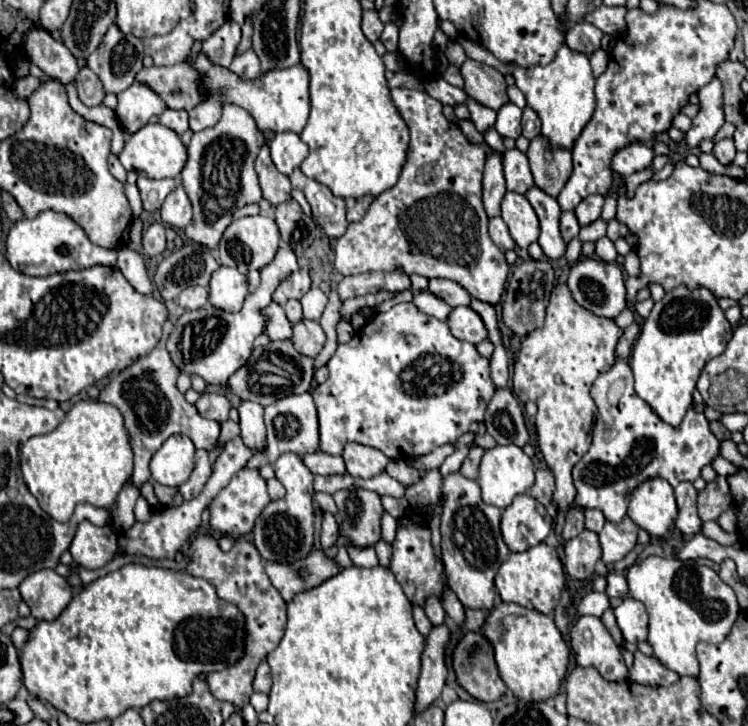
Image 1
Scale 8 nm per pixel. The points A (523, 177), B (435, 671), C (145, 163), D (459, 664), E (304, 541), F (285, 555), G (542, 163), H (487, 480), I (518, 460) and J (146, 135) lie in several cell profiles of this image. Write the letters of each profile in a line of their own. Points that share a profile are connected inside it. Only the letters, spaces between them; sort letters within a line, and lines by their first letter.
A
B
C J
D
E F
G
H I

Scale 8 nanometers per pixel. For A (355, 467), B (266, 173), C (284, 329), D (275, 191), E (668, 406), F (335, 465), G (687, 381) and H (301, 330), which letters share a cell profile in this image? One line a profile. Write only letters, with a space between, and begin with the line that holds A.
A
B D
C
E G
F
H

